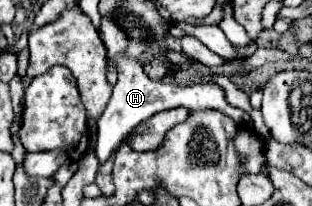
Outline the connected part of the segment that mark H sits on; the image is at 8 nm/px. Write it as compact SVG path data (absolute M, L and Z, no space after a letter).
M102 17L102 23L100 23L100 33L102 33L102 41L108 49L108 57L110 59L116 59L116 69L118 69L118 81L114 85L114 91L112 91L112 97L102 113L102 117L98 119L98 137L96 137L96 145L94 145L94 151L100 159L100 163L104 163L112 151L126 139L128 133L134 131L136 125L140 125L142 121L146 121L148 117L152 117L154 113L158 111L164 111L164 109L174 109L174 107L186 107L186 109L218 109L226 115L230 115L238 125L252 125L252 119L248 113L244 113L242 109L236 109L236 107L230 107L228 101L224 99L224 89L210 81L210 83L202 83L202 85L176 85L176 83L164 83L164 81L152 81L144 69L142 69L142 63L134 57L128 57L126 55L126 47L130 43L130 37L120 29L120 25L116 25L116 21L108 19L108 17Z

